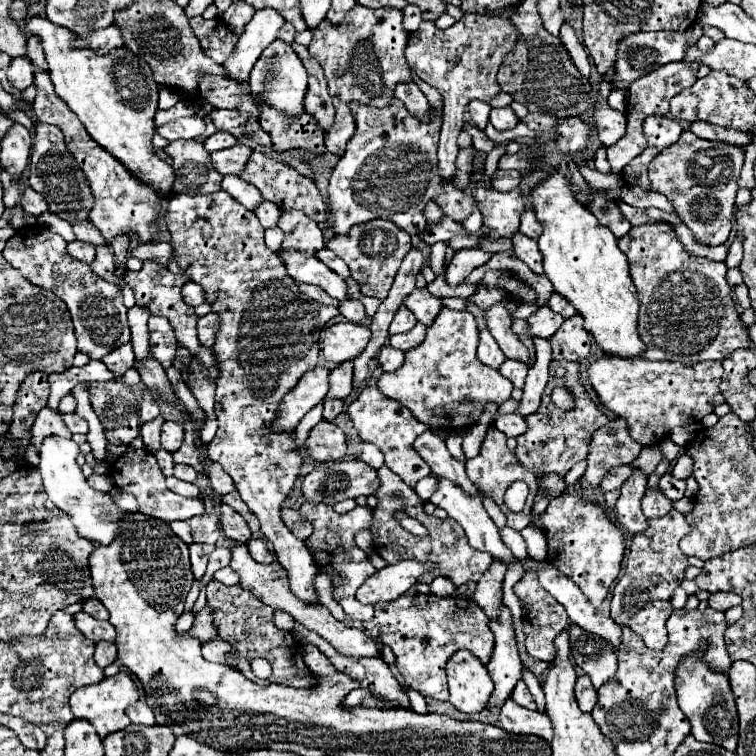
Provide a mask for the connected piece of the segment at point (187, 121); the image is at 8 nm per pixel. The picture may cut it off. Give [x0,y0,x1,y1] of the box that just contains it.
[157,115,205,141]

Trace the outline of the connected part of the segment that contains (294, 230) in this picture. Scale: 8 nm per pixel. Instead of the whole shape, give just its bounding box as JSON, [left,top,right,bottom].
[277,211,325,255]

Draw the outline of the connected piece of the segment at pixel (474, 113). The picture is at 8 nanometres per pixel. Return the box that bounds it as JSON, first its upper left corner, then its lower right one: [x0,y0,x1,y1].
[467,101,491,131]

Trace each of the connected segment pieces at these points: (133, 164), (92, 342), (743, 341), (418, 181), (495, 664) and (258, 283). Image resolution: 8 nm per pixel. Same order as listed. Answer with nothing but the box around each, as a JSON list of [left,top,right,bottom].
[[25,17,175,199],[3,223,129,359],[619,223,749,365],[329,99,529,239],[487,605,523,709],[165,191,339,601]]

